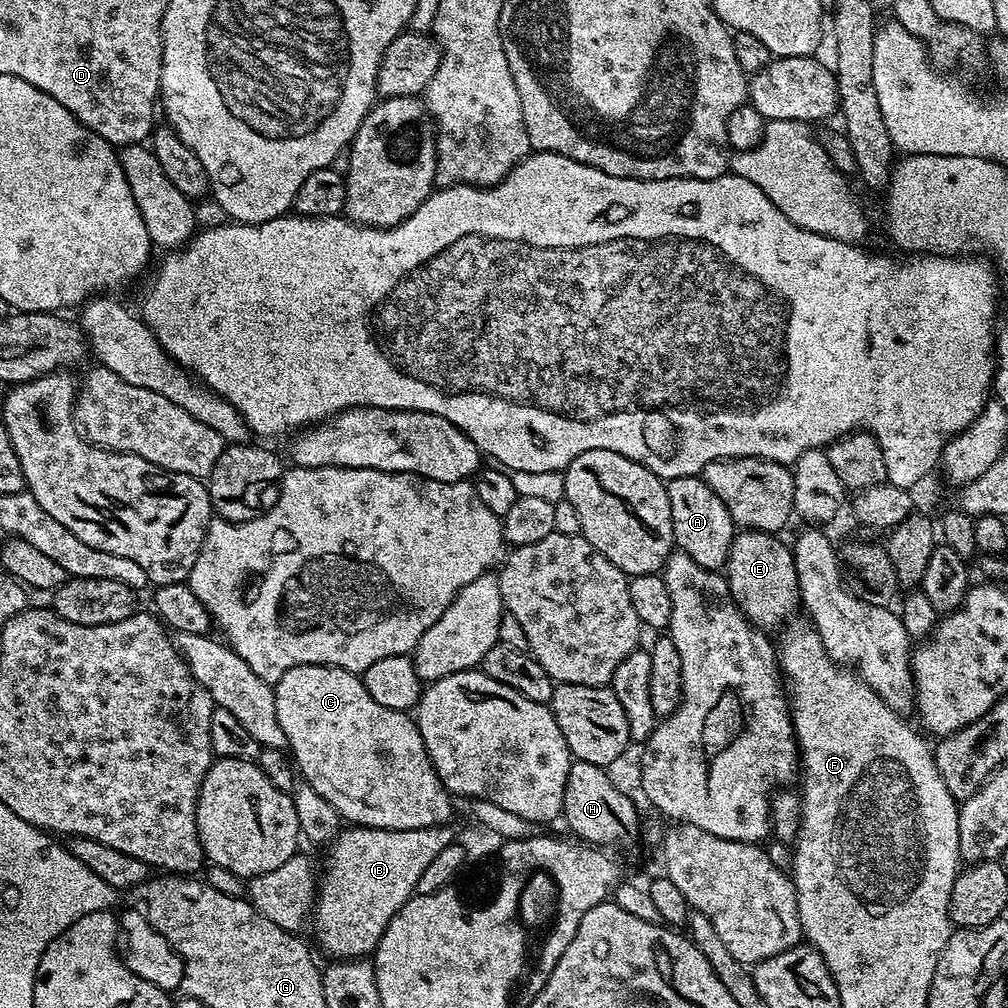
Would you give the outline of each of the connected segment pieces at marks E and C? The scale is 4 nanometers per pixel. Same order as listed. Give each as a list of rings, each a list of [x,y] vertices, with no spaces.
[[[740,530],[732,540],[728,555],[726,579],[730,594],[740,607],[741,614],[761,630],[776,627],[779,629],[785,622],[791,621],[801,607],[798,574],[794,570],[792,550],[780,538],[770,532]]]
[[[329,664],[294,666],[276,681],[274,691],[278,723],[303,783],[316,790],[334,808],[341,821],[361,828],[386,830],[438,828],[449,823],[453,801],[430,762],[415,719],[408,712],[378,706],[378,702],[366,694],[364,681],[357,673]]]

